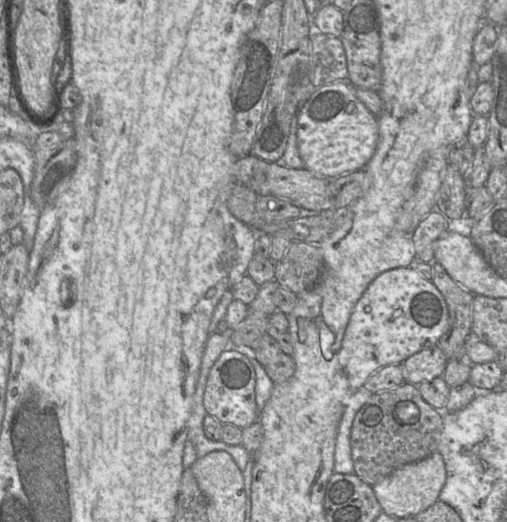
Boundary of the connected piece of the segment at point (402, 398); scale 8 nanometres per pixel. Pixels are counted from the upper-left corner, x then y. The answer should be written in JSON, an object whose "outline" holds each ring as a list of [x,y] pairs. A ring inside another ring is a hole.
{"outline":[[[404,382],[395,388],[373,393],[356,413],[351,428],[354,474],[374,486],[397,468],[436,452],[442,431],[443,412],[424,400],[417,385]]]}

